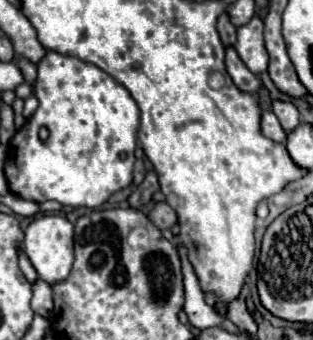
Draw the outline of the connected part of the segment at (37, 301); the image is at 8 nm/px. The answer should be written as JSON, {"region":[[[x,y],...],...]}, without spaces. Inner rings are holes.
{"region":[[[37,278],[37,280],[31,284],[31,288],[33,288],[33,300],[31,300],[31,306],[33,306],[35,314],[41,314],[41,316],[47,318],[49,312],[51,312],[51,306],[53,306],[49,284]]]}

